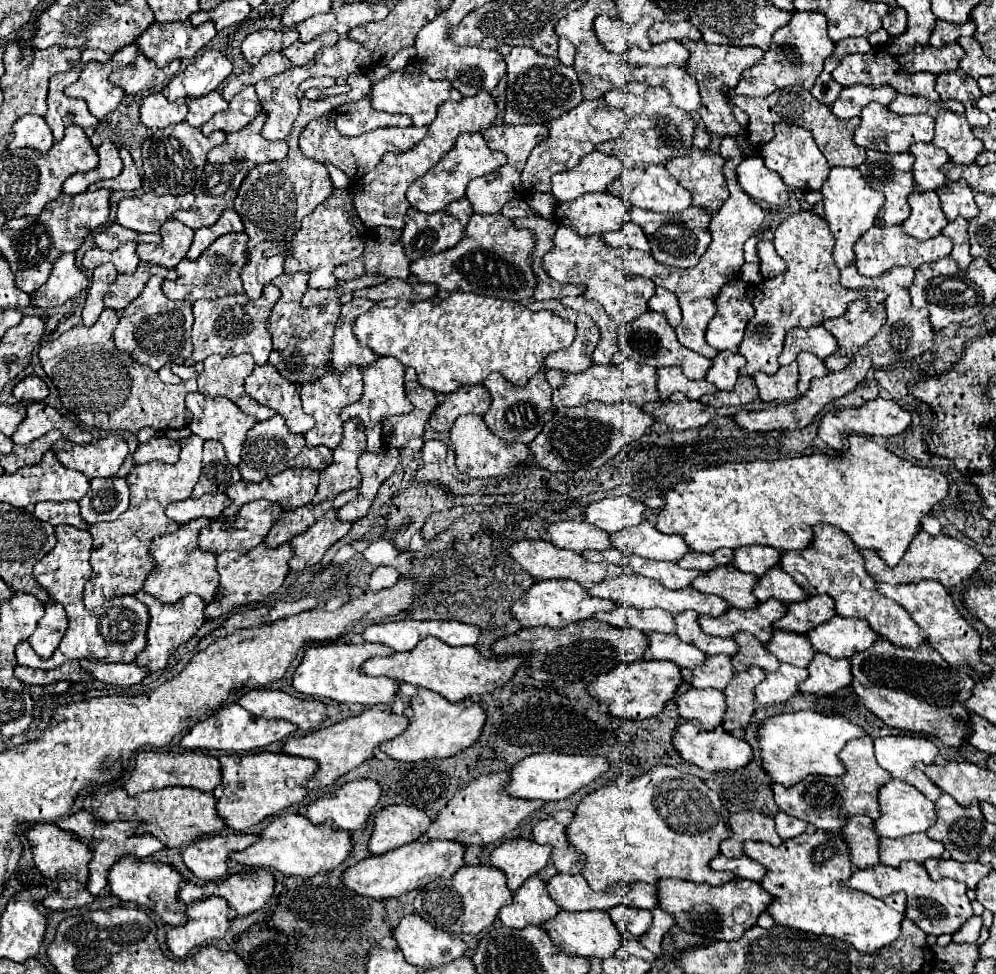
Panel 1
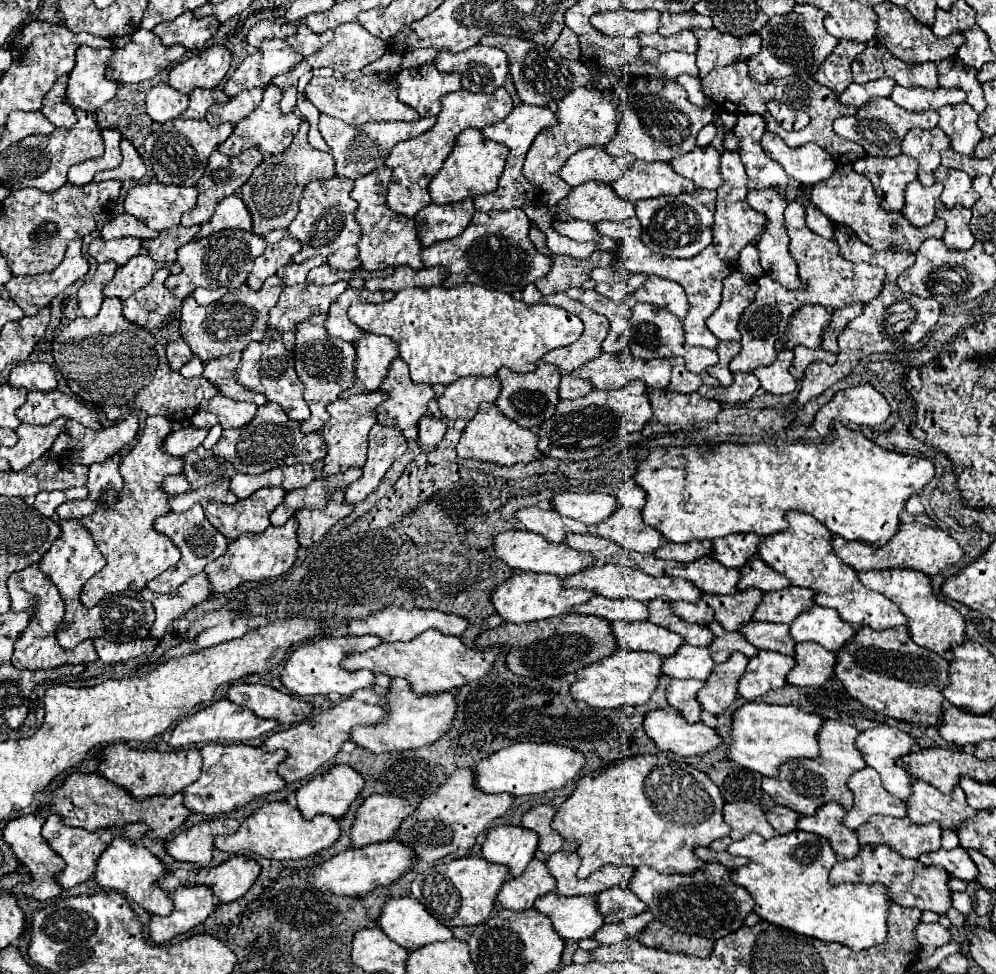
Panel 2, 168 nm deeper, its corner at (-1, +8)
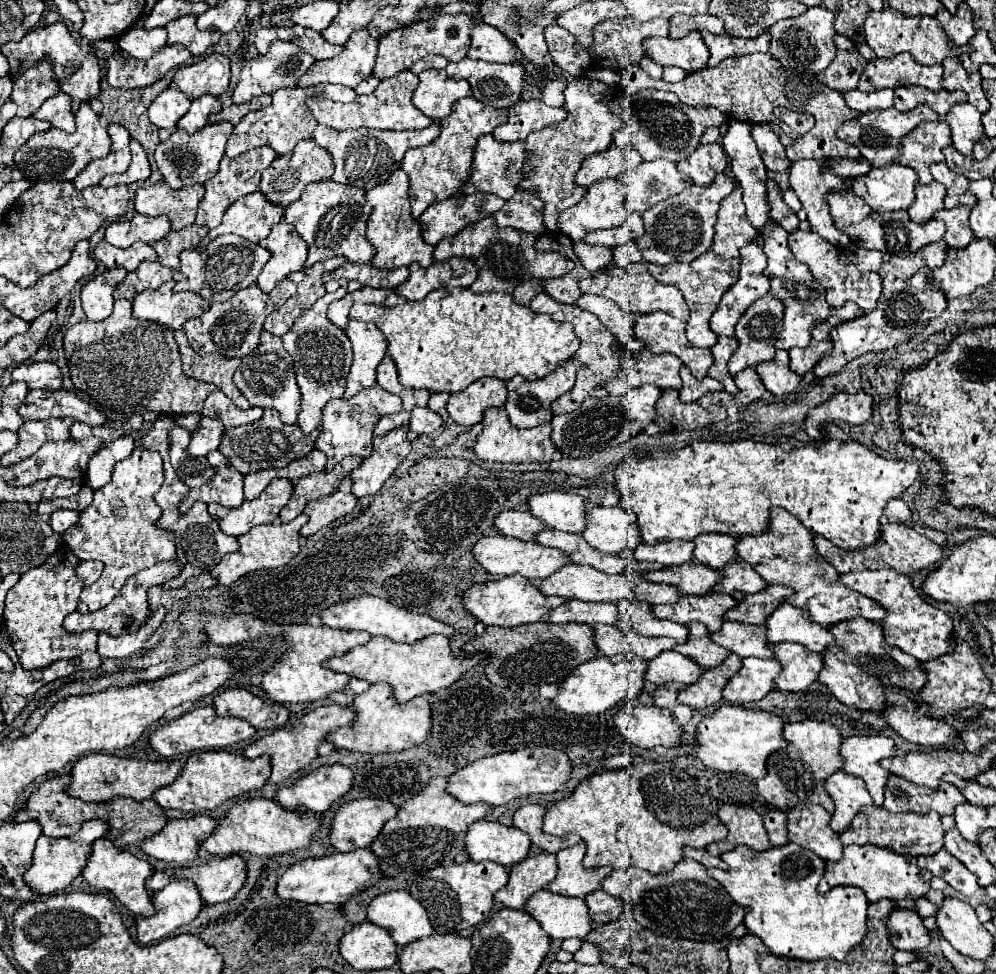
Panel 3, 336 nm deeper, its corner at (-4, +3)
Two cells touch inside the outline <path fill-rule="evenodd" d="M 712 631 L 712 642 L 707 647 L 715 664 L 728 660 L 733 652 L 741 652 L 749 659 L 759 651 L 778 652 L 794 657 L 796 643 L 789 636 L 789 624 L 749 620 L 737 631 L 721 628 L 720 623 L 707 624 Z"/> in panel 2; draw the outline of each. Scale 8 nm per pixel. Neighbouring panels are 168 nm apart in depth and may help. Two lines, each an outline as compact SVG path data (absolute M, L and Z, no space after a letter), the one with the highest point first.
M749 620L747 624L740 625L737 631L758 651L778 652L794 657L797 642L789 636L789 624Z
M712 622L707 624L708 630L712 631L712 642L707 647L710 651L710 657L715 664L720 664L728 660L733 652L741 652L749 659L756 656L758 648L753 647L744 639L738 631L728 631L721 628L720 623Z

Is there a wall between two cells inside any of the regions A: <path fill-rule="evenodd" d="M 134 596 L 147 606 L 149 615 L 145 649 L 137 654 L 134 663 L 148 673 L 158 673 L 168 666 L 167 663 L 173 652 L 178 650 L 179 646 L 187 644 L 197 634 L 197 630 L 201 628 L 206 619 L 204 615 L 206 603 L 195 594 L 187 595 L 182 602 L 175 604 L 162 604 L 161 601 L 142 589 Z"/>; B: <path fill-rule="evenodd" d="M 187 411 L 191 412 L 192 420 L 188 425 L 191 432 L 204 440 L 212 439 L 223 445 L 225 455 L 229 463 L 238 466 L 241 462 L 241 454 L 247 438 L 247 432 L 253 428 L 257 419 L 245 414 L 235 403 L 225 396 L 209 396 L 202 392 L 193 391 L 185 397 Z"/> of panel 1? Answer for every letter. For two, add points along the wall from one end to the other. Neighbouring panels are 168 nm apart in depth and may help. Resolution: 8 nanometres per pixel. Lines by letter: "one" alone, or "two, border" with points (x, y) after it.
A: one
B: one

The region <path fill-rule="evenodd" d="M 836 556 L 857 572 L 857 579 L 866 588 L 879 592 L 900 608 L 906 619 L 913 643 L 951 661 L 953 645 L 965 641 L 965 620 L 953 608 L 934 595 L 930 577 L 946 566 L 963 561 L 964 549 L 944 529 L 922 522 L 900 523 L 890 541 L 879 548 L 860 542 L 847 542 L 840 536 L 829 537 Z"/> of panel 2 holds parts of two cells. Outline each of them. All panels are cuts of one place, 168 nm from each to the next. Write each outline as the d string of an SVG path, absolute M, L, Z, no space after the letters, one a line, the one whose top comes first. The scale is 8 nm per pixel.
M922 522L900 523L897 532L890 541L879 548L873 548L860 542L847 542L840 536L829 537L836 556L857 573L870 570L888 570L889 568L908 568L923 572L926 576L938 575L946 566L963 561L964 549L957 540L950 537L944 529L926 526Z
M889 568L859 572L857 579L863 586L886 596L896 604L897 608L900 608L906 619L905 628L913 643L951 661L952 646L965 641L965 620L953 606L938 600L933 593L929 576L908 568Z

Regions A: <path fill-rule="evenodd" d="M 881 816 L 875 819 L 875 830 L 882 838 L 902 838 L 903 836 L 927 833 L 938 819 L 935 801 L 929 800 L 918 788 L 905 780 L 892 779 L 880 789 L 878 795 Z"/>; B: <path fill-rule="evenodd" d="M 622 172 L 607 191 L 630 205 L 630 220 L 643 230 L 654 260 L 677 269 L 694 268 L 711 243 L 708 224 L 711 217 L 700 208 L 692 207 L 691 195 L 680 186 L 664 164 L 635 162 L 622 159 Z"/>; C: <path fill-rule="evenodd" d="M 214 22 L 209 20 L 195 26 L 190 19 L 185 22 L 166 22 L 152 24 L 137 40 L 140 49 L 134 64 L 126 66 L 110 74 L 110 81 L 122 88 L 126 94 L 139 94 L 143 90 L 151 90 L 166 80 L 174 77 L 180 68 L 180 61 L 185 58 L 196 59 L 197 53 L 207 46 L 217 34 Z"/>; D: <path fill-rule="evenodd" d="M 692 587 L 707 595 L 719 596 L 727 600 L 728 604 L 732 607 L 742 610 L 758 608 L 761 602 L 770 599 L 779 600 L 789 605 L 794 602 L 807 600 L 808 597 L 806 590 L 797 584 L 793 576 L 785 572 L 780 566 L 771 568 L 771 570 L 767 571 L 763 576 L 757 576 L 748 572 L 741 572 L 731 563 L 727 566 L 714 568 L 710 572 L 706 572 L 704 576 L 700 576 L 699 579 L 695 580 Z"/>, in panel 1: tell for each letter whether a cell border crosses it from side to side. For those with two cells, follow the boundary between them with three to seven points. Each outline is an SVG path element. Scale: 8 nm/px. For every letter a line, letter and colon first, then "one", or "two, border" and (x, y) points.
A: one
B: two, border (630, 207), (636, 206), (661, 213), (677, 213), (686, 207), (691, 207)
C: two, border (139, 52), (159, 66), (166, 66), (175, 58), (180, 60)
D: two, border (760, 576), (753, 588), (754, 597), (759, 603)

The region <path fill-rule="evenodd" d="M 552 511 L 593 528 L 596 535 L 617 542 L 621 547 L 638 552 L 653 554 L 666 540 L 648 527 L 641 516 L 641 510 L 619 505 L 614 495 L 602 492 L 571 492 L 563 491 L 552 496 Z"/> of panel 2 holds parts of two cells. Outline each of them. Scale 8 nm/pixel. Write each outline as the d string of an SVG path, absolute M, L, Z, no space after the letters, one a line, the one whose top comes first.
M563 491L552 496L552 511L594 529L619 506L614 495L602 492Z
M623 505L617 506L612 515L596 525L593 531L596 535L639 554L653 554L660 545L666 543L659 532L647 526L641 510Z

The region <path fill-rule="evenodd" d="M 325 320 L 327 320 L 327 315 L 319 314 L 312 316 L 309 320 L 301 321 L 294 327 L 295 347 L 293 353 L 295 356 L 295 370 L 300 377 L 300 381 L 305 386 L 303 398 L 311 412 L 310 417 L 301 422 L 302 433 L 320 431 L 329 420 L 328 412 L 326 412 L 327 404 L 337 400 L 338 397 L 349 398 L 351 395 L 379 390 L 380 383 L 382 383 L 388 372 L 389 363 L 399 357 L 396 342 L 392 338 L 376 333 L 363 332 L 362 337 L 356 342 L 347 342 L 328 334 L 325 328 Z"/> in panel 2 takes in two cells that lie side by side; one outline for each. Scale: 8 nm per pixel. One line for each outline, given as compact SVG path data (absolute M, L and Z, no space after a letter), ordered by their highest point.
M319 314L309 320L303 320L294 327L295 370L305 386L304 401L310 409L310 417L301 422L302 433L318 432L328 422L327 404L337 400L340 393L354 384L354 363L356 350L353 342L336 338L326 331L327 315Z
M363 332L353 344L356 350L354 384L340 393L339 398L379 390L389 363L399 357L396 342L388 336Z

